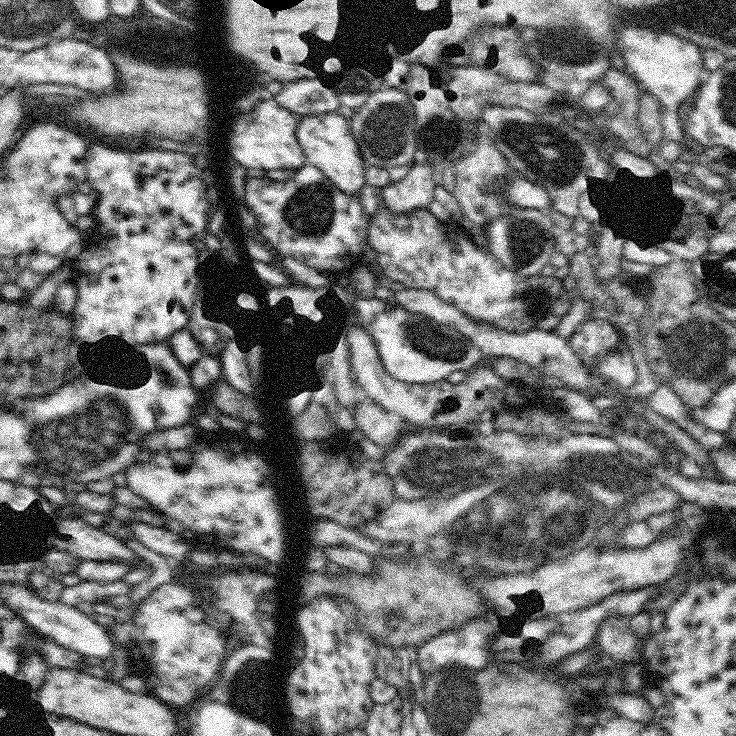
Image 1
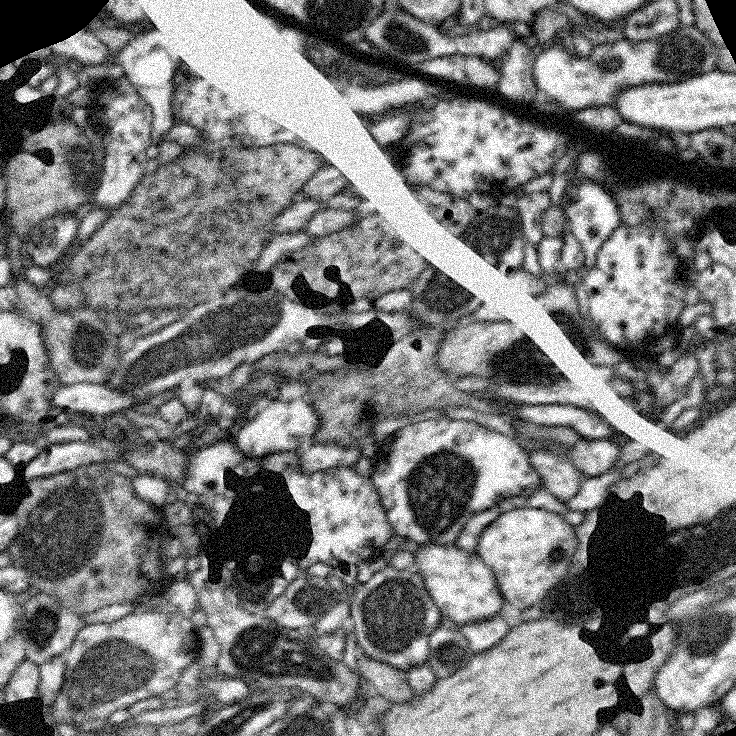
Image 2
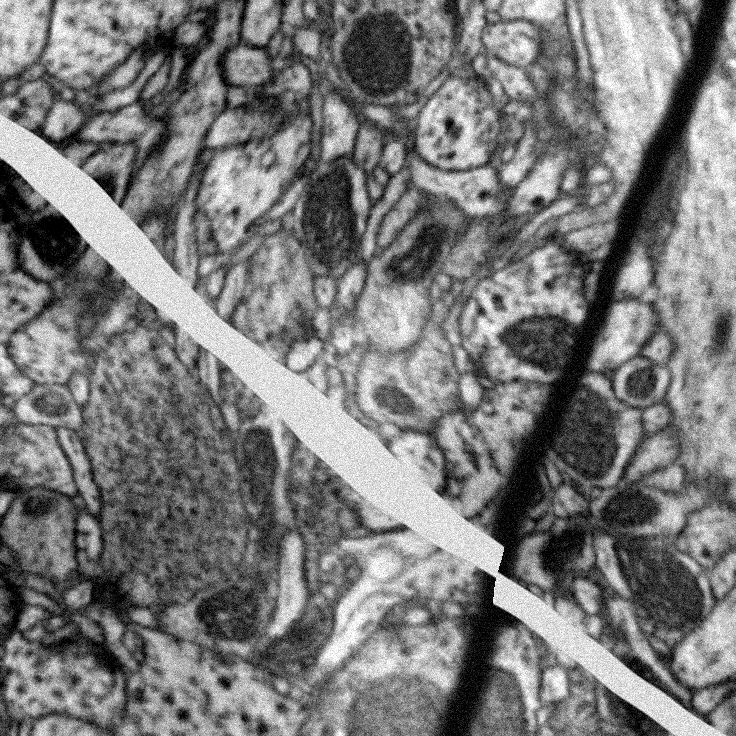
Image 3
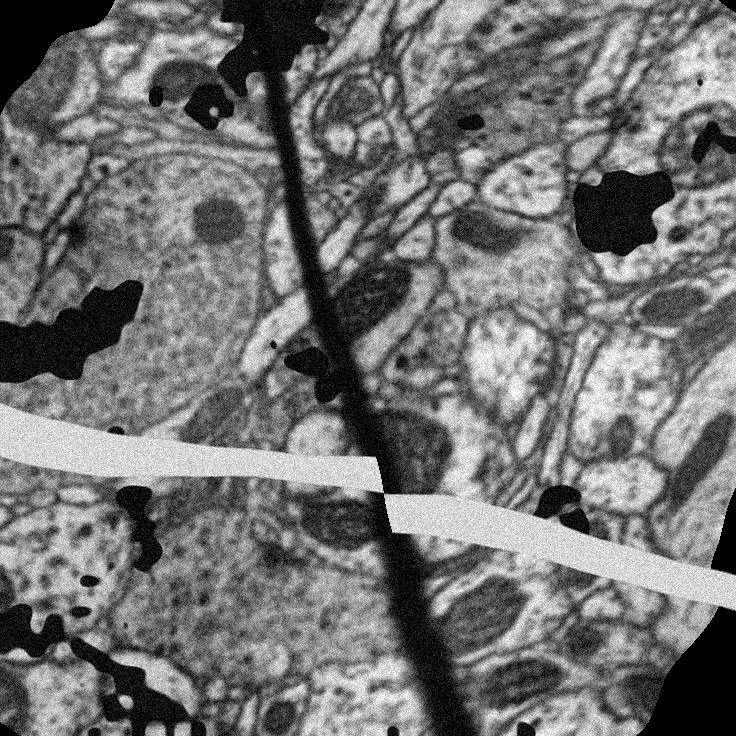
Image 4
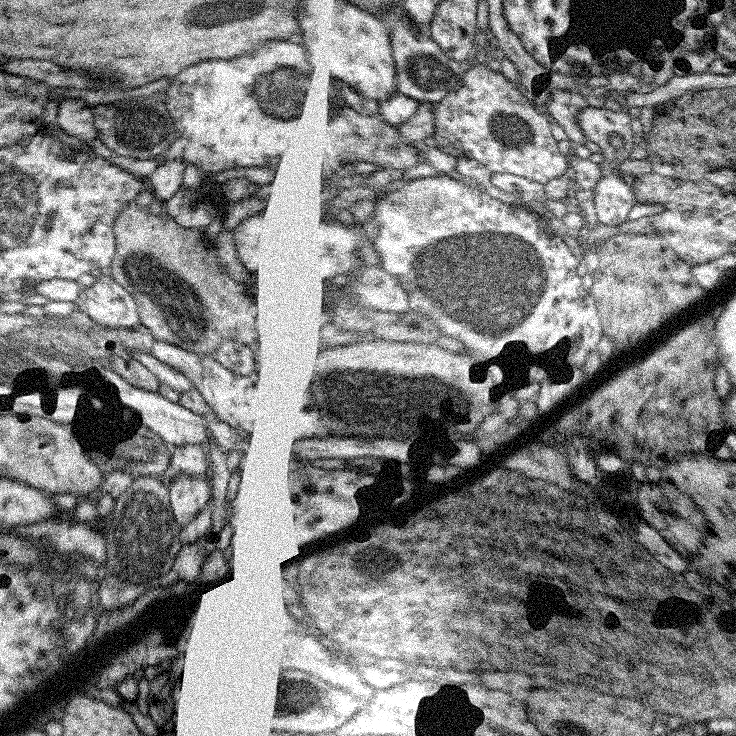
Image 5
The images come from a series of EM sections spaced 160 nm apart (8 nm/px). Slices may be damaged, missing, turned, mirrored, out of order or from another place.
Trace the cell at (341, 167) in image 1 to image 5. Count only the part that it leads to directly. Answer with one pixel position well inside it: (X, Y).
(353, 40)

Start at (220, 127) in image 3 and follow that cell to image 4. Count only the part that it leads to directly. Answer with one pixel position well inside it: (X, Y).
(340, 137)

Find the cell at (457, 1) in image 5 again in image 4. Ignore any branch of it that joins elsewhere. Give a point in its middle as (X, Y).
(602, 605)

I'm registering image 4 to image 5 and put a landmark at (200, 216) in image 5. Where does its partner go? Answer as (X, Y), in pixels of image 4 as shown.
(559, 311)

